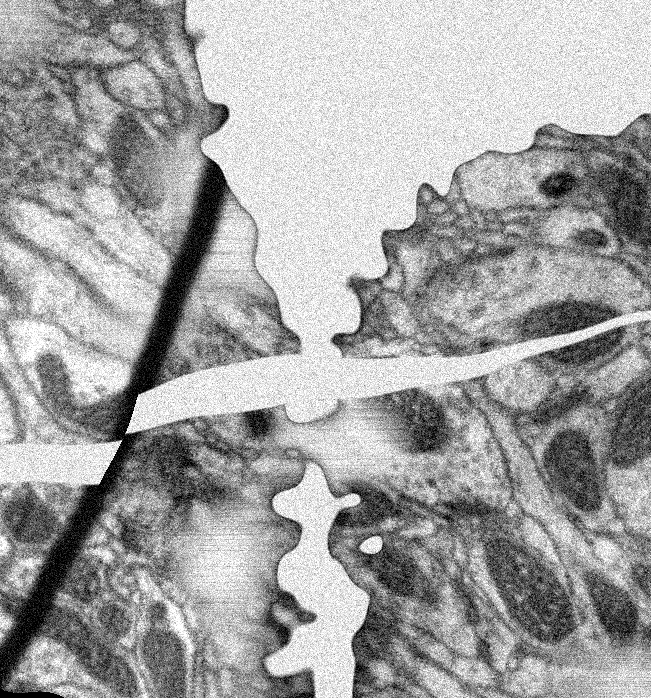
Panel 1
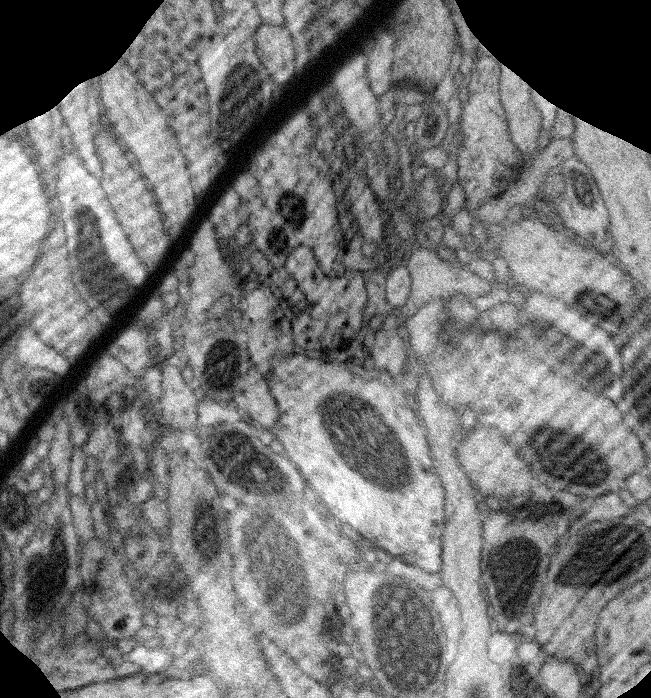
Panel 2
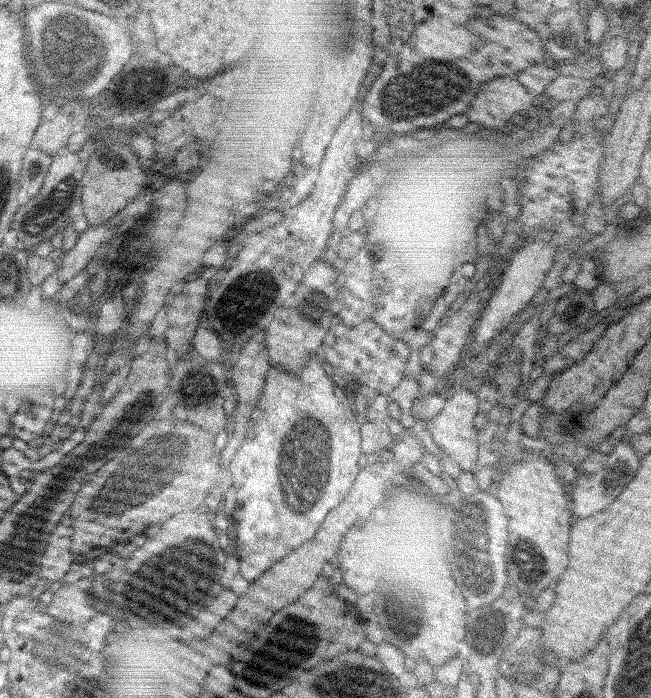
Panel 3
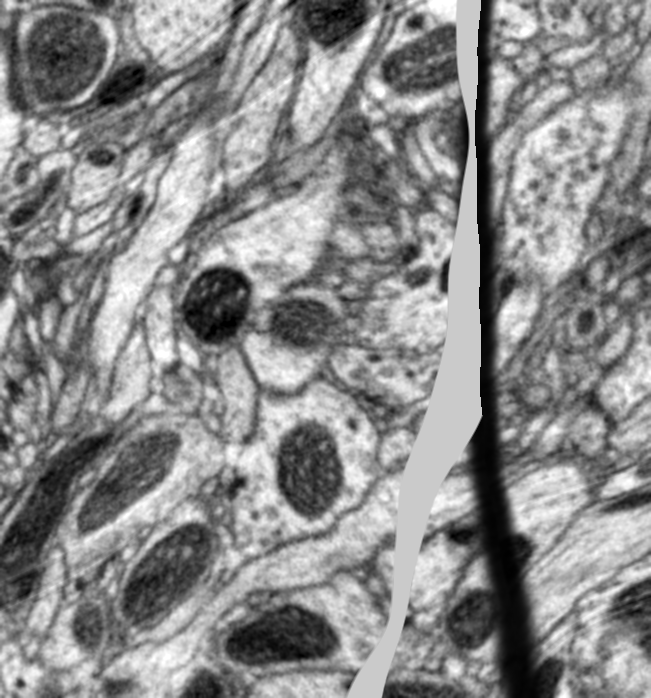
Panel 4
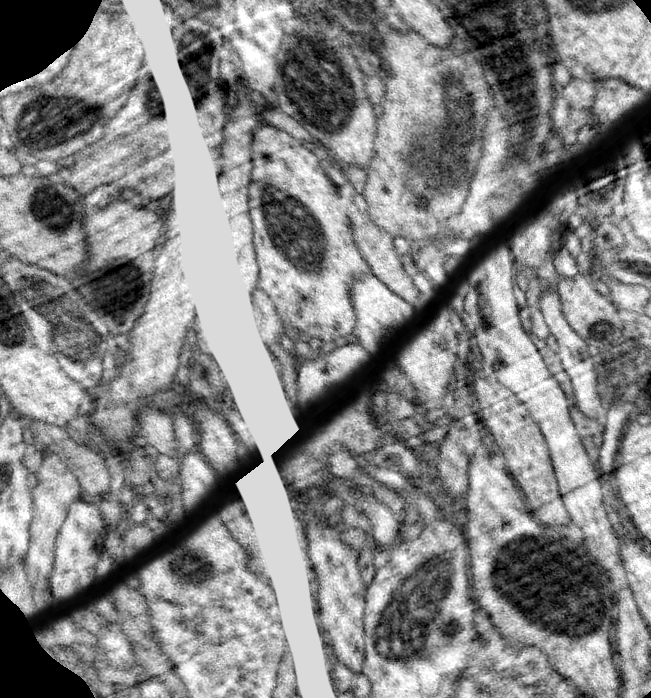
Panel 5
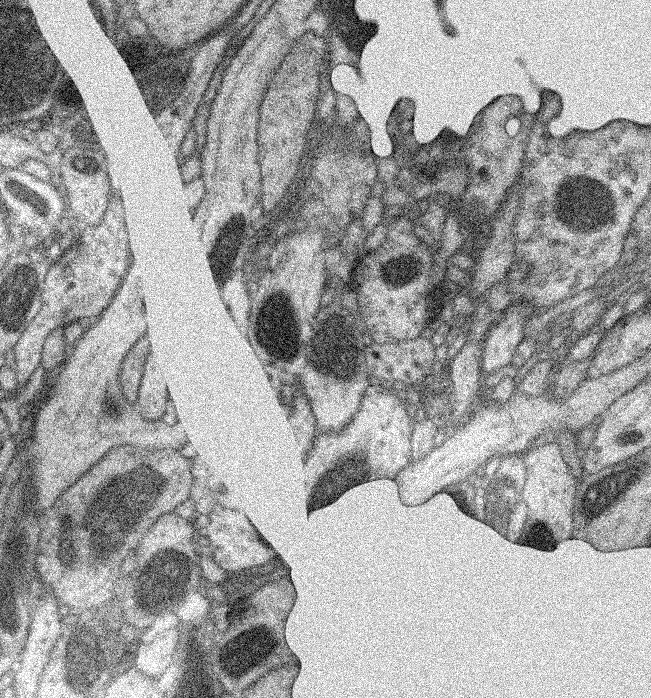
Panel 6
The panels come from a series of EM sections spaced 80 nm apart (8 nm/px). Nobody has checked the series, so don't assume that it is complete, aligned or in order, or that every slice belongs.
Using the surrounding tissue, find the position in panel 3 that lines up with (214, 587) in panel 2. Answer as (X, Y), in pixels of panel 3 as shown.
(90, 456)

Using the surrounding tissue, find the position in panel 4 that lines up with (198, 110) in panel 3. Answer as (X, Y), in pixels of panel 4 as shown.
(173, 101)

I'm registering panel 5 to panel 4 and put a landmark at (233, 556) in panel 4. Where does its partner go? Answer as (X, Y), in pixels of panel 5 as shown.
(274, 116)

